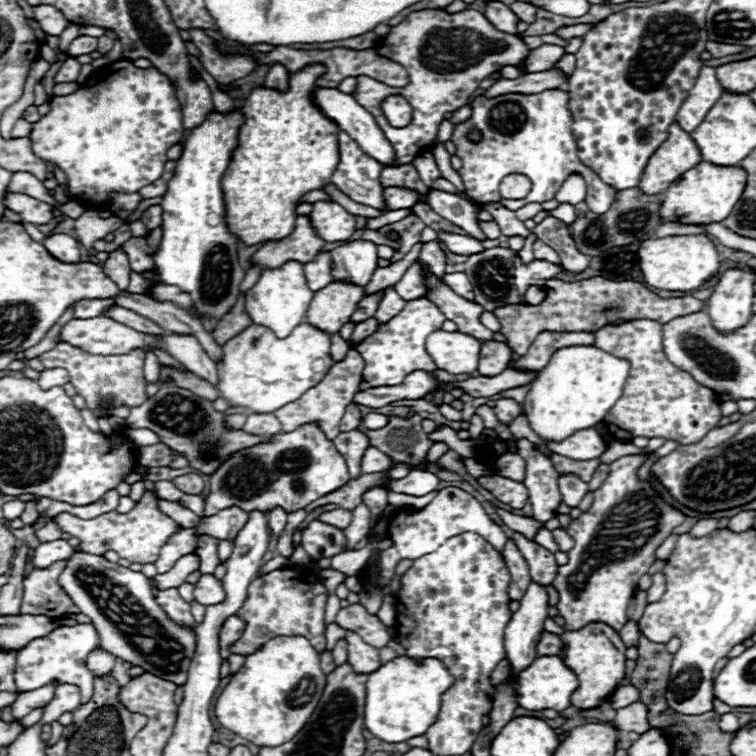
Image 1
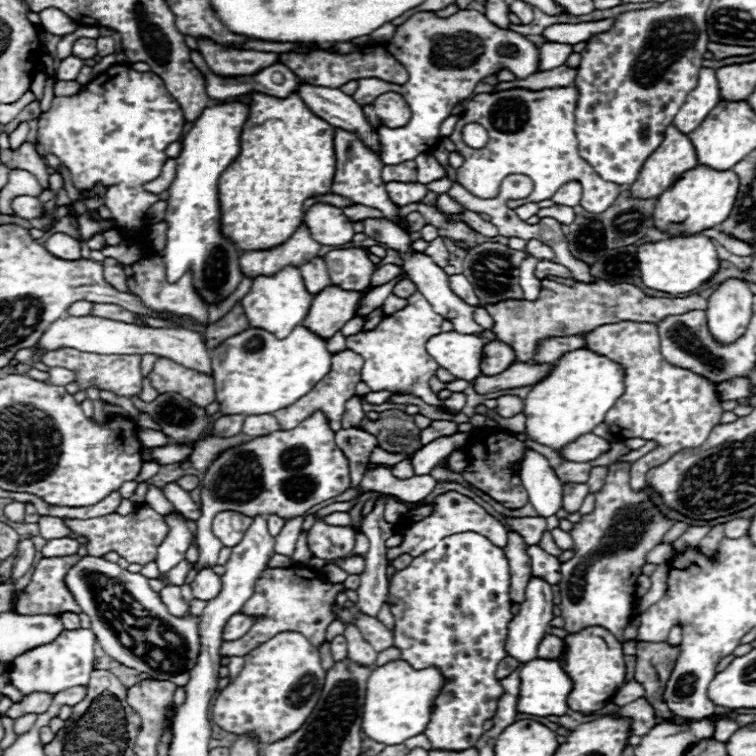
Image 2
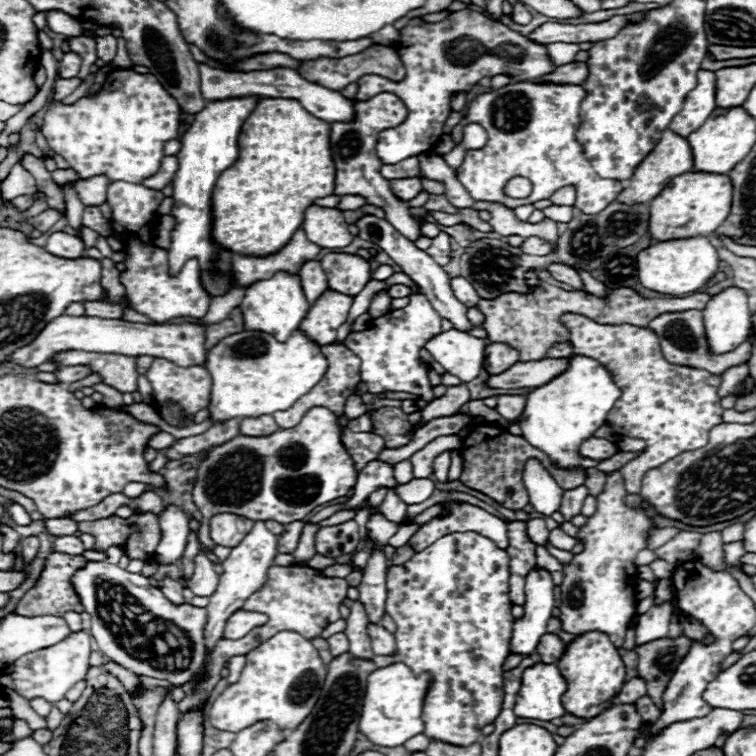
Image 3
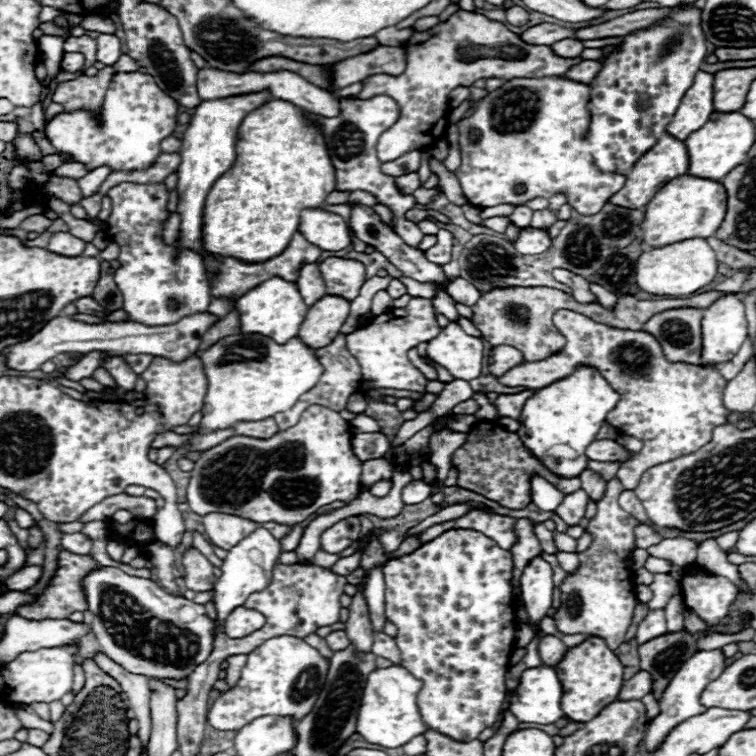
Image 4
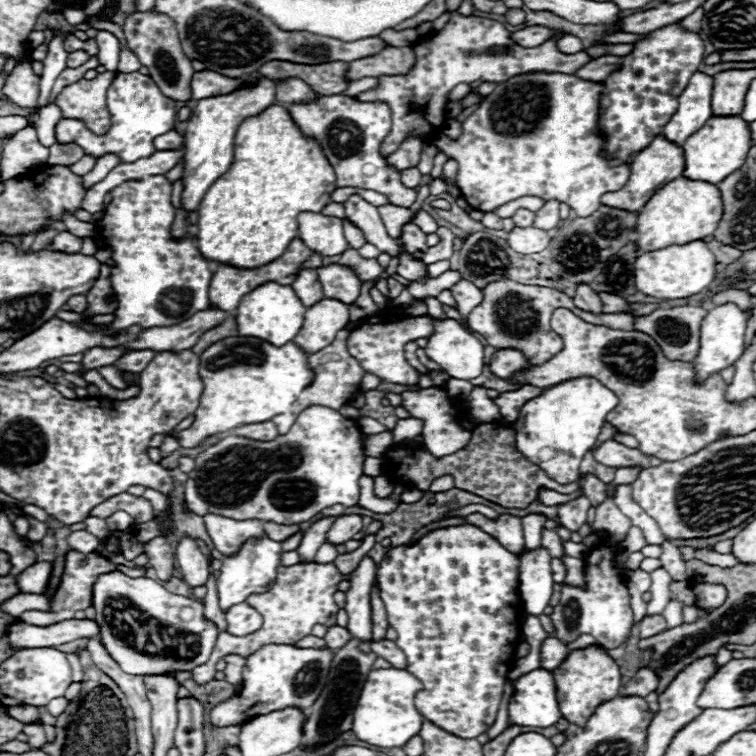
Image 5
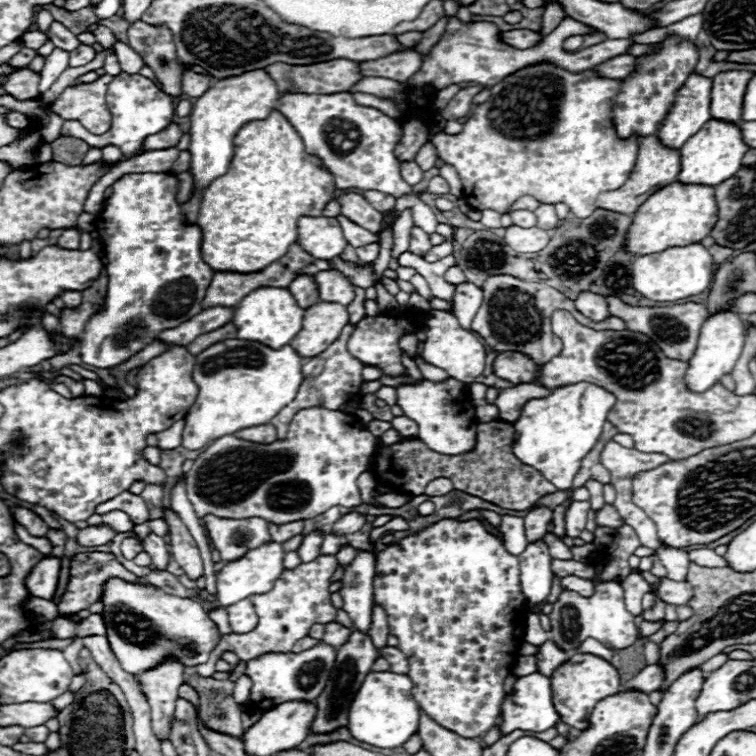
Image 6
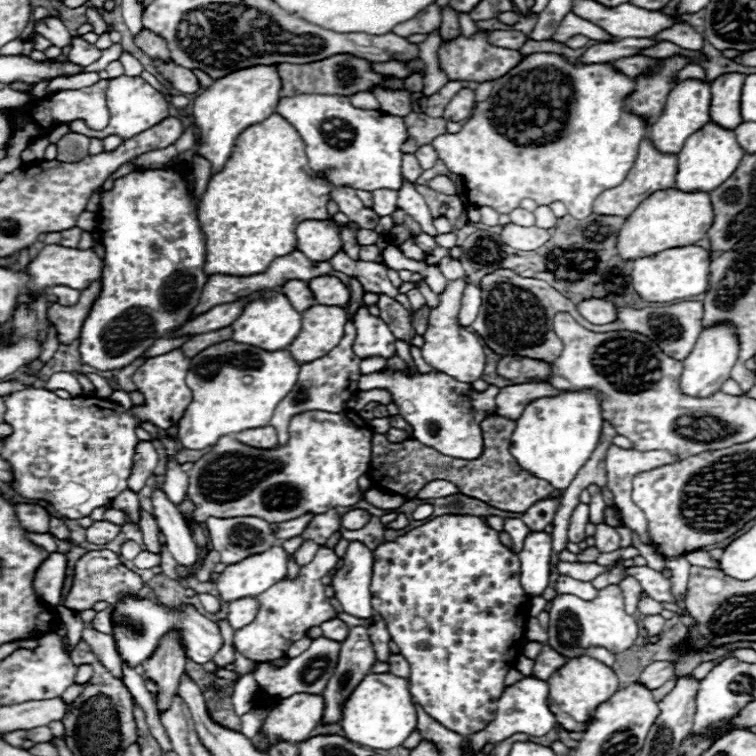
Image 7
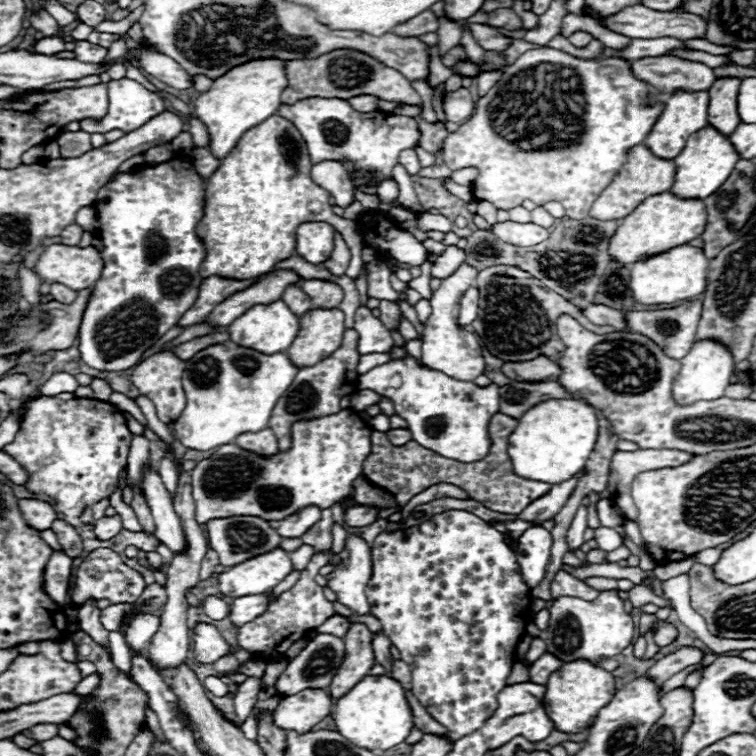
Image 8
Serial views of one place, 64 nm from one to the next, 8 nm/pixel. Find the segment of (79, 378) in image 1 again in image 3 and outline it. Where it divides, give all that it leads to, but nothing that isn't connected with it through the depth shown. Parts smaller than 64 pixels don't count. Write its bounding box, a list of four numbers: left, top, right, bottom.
[48,352,138,392]

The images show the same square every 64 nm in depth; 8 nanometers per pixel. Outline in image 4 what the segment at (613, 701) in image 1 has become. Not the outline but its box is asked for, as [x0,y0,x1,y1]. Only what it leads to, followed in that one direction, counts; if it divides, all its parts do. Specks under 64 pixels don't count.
[620,670,652,700]

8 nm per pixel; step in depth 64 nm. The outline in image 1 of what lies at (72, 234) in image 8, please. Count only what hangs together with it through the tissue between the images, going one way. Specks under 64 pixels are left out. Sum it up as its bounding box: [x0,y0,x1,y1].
[44,234,80,262]

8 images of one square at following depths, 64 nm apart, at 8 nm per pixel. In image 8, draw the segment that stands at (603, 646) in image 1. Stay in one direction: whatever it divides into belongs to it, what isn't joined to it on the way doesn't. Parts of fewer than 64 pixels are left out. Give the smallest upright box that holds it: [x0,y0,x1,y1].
[544,660,616,734]

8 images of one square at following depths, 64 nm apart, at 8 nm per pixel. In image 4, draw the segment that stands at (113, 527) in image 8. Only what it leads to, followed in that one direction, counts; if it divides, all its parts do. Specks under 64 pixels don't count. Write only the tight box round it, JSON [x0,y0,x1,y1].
[60,532,92,554]

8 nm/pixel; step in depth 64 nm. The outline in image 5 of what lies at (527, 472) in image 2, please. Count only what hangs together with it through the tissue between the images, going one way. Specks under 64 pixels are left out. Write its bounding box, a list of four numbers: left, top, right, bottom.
[538,488,584,506]

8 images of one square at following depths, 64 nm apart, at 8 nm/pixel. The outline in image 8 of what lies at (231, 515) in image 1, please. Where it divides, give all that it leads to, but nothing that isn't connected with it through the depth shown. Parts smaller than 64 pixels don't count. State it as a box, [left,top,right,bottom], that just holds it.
[206,516,282,566]

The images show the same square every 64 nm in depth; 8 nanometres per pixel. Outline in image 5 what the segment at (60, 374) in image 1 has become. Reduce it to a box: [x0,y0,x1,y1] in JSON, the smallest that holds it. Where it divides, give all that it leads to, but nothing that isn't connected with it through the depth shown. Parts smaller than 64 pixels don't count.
[82,348,128,372]

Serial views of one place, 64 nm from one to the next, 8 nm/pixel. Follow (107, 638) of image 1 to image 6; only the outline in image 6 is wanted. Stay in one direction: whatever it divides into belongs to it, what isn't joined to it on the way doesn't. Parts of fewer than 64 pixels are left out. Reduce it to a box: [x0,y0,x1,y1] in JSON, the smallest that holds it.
[100,578,220,676]

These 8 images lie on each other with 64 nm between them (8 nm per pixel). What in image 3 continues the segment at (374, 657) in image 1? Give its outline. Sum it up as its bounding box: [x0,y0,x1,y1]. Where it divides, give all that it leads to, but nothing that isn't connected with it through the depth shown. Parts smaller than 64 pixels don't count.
[346,600,374,660]

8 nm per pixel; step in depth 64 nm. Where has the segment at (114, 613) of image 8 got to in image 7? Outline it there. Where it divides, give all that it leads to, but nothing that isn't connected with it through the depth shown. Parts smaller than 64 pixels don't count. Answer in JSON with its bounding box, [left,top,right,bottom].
[92,608,112,634]

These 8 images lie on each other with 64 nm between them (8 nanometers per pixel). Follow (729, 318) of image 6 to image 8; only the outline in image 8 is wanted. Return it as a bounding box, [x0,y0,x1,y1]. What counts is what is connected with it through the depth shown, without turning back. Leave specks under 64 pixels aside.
[674,340,734,404]

